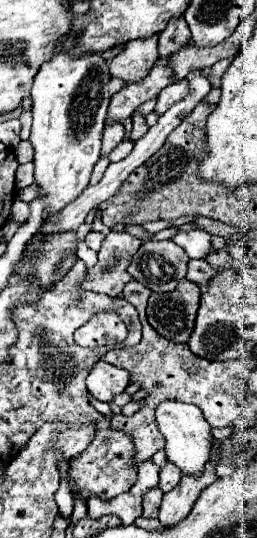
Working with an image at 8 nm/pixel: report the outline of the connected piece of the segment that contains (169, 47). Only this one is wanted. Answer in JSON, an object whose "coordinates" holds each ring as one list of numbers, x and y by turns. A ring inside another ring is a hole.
{"coordinates":[[184,16,172,18,166,26,166,30,160,34,160,42,158,42,160,58,164,58,166,54,178,52,182,46,188,44,188,40,190,40,190,32,188,32,188,24,186,24]]}

